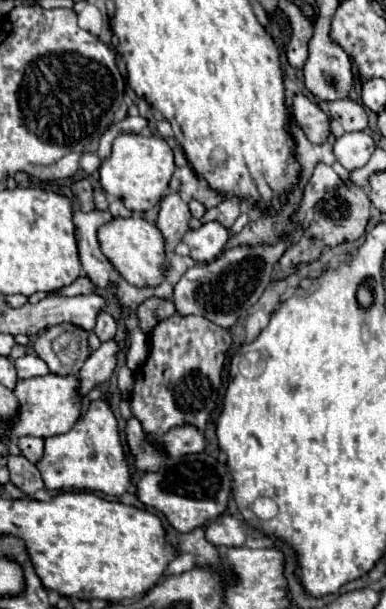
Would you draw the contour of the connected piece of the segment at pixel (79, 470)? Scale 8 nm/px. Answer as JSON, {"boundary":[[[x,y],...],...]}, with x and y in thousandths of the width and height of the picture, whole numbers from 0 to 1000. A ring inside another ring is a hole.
{"boundary":[[[238,658],[228,678],[207,685],[176,711],[124,718],[114,734],[114,750],[98,760],[98,770],[109,777],[124,806],[207,803],[301,816],[326,810],[337,793],[337,777],[332,777],[332,760],[321,754],[301,688],[285,668],[269,658]]]}

